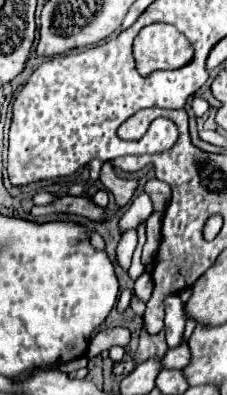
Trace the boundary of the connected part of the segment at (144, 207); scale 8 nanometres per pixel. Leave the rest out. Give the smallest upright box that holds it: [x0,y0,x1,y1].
[119,192,153,232]

